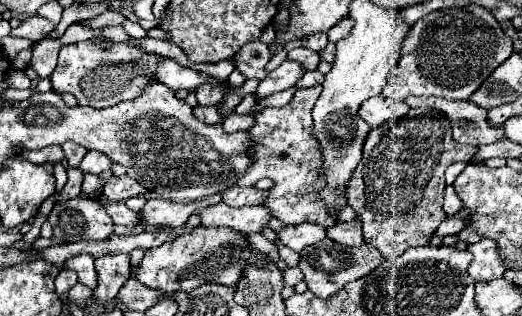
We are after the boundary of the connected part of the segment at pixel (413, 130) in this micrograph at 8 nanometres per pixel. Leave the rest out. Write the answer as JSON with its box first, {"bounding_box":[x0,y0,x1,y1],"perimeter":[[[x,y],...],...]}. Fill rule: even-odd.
{"bounding_box":[347,108,475,258],"perimeter":[[[413,108],[403,118],[385,122],[369,130],[363,144],[363,158],[347,184],[347,204],[353,206],[357,216],[363,222],[363,238],[367,244],[373,244],[381,250],[385,258],[397,258],[411,246],[429,246],[431,236],[437,232],[439,224],[447,218],[443,210],[443,192],[445,192],[445,170],[455,160],[469,162],[475,154],[475,146],[463,146],[451,138],[451,124],[445,114],[431,108]]]}

